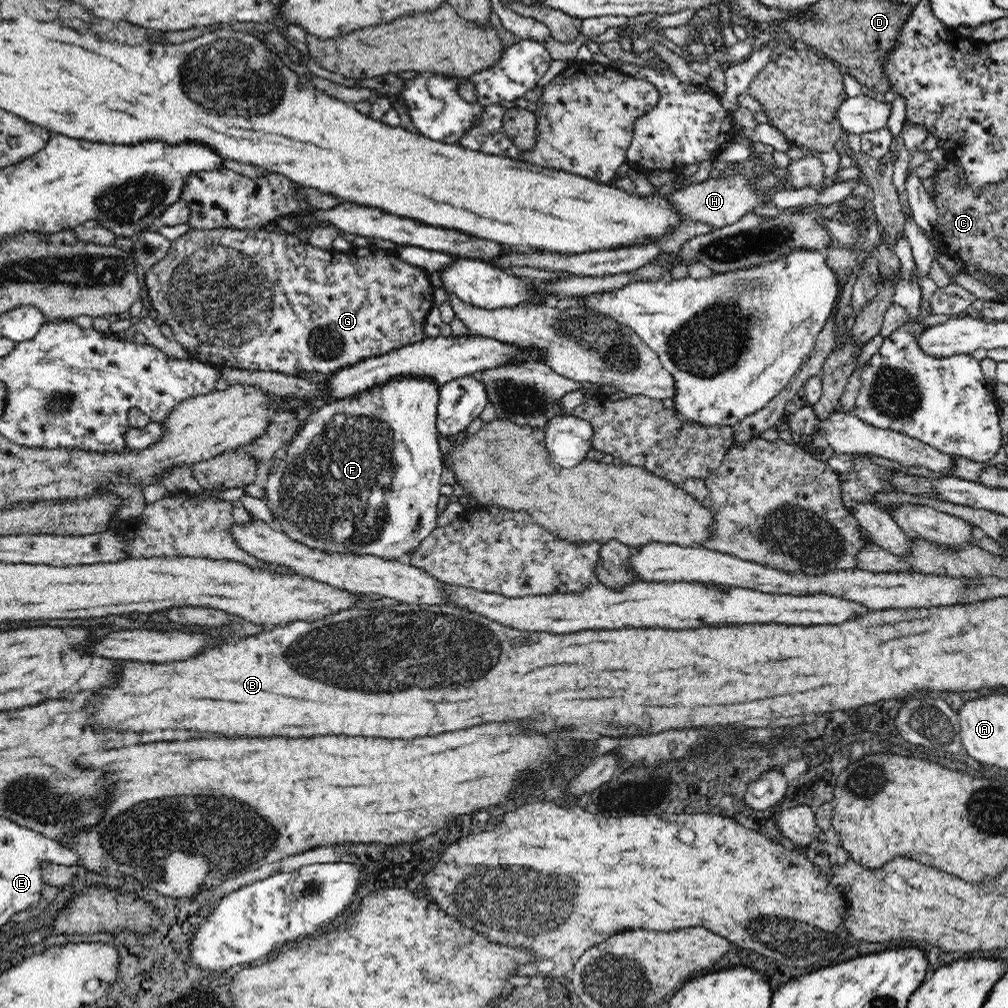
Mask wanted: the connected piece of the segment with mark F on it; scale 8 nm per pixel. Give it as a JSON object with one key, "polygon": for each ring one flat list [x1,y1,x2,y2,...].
{"polygon":[[400,377,389,380,386,384,372,387,368,392,360,393,355,397,334,399,325,403,317,411,308,415,292,440,283,447,274,458,274,464,267,474,266,487,264,488,264,501,270,503,273,514,273,525,286,533,290,539,302,543,308,548,328,554,340,555,372,555,384,560,404,560,415,552,424,539,438,527,438,511,440,500,440,475,444,468,442,452,438,445,437,433,437,406,439,388,430,379,416,379,414,377]]}

